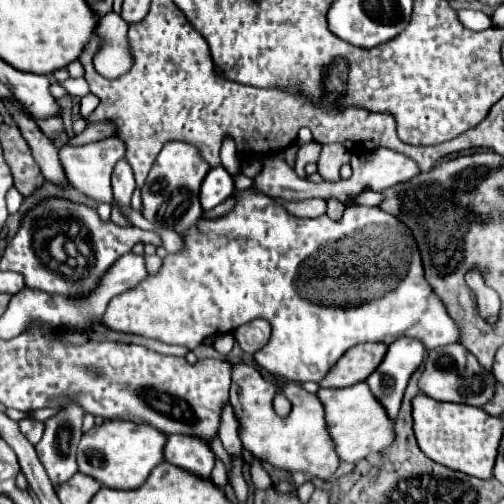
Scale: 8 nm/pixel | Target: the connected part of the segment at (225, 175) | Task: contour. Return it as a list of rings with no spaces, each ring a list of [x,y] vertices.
[[[217,166],[217,168],[211,168],[201,184],[201,206],[203,210],[211,210],[215,208],[217,204],[221,204],[225,198],[229,198],[231,194],[235,192],[235,186],[233,186],[233,178],[231,174],[223,168],[223,166]]]

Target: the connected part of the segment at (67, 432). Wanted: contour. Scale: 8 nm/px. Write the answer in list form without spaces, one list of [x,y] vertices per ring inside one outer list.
[[[65,404],[55,416],[45,420],[45,434],[35,446],[53,486],[69,480],[77,472],[75,452],[81,440],[85,410],[79,404]]]

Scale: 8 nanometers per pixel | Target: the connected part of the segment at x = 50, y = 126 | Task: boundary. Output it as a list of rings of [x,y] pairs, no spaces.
[[[55,118],[53,122],[37,122],[37,124],[39,124],[39,128],[41,128],[49,138],[57,136],[57,134],[63,130],[63,120],[61,120],[61,118]]]

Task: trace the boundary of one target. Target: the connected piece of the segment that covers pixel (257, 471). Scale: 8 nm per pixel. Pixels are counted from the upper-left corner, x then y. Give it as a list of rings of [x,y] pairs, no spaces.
[[[255,460],[253,466],[251,466],[251,480],[253,480],[253,486],[257,490],[269,490],[273,486],[269,474],[263,470],[263,466],[261,466],[259,460]]]

